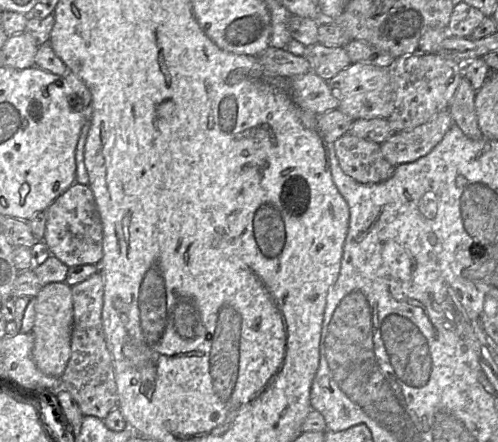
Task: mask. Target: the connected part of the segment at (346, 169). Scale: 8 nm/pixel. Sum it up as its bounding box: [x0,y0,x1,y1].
[334,134,395,184]

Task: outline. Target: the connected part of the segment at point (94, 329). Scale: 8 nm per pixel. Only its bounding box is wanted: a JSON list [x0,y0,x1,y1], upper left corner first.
[61,272,118,420]

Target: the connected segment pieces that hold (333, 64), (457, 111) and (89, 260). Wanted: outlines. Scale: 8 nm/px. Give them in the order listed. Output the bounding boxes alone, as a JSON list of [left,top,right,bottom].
[[303,43,352,81],[448,74,482,140],[43,183,103,267]]

